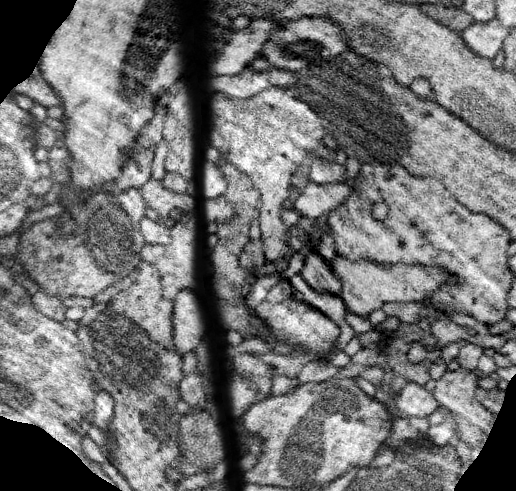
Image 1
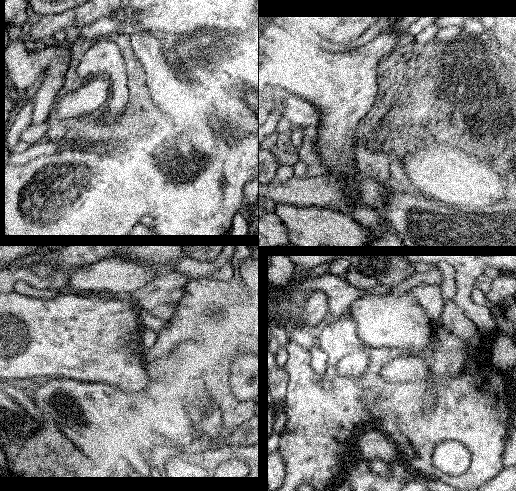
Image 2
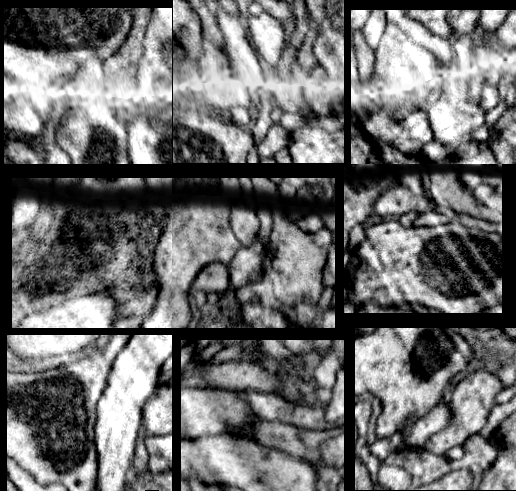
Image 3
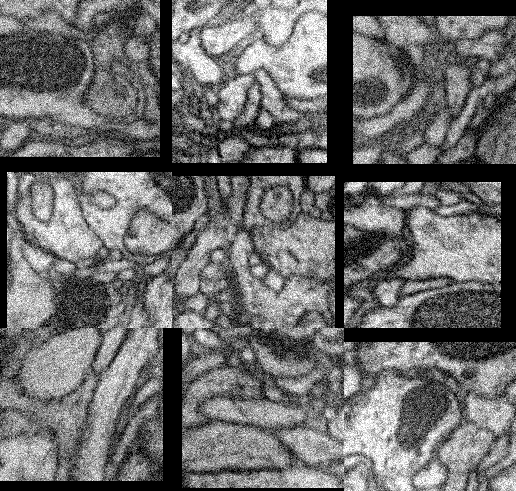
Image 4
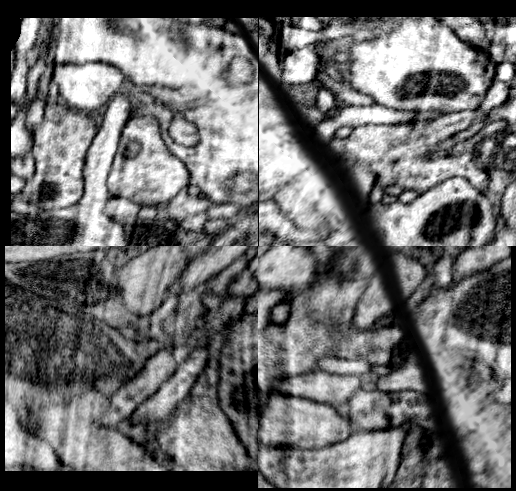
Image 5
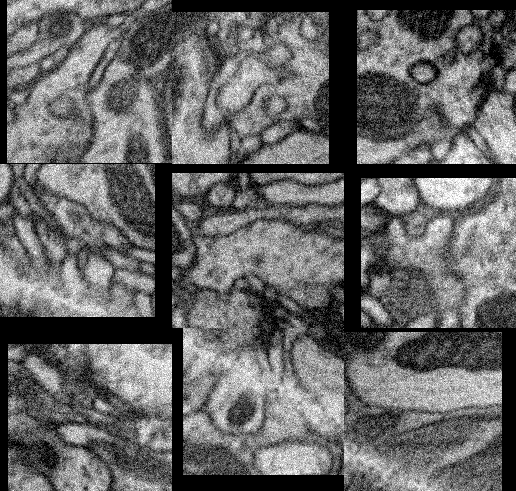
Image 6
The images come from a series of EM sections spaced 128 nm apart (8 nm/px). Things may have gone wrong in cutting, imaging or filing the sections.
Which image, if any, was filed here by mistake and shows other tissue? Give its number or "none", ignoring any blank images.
1

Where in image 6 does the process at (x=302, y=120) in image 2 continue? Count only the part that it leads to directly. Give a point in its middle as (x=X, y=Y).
(x=239, y=405)

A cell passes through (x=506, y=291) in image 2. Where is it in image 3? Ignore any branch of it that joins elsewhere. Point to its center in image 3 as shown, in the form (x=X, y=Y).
(x=339, y=65)

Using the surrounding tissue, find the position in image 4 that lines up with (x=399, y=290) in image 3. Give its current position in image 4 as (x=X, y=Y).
(x=410, y=359)

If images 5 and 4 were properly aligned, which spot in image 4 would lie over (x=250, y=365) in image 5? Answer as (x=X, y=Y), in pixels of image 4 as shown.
(x=204, y=414)

